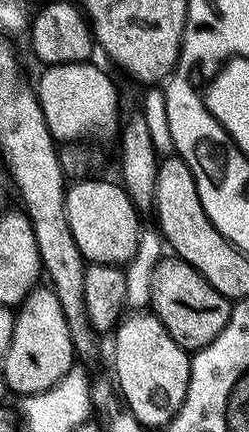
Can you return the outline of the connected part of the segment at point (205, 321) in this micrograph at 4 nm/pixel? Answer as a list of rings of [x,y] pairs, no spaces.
[[[164,255],[156,263],[152,271],[152,287],[150,288],[149,308],[154,309],[157,324],[180,343],[187,351],[197,351],[208,347],[224,331],[230,318],[232,302],[229,297],[220,295],[196,267],[192,267],[183,257]]]

